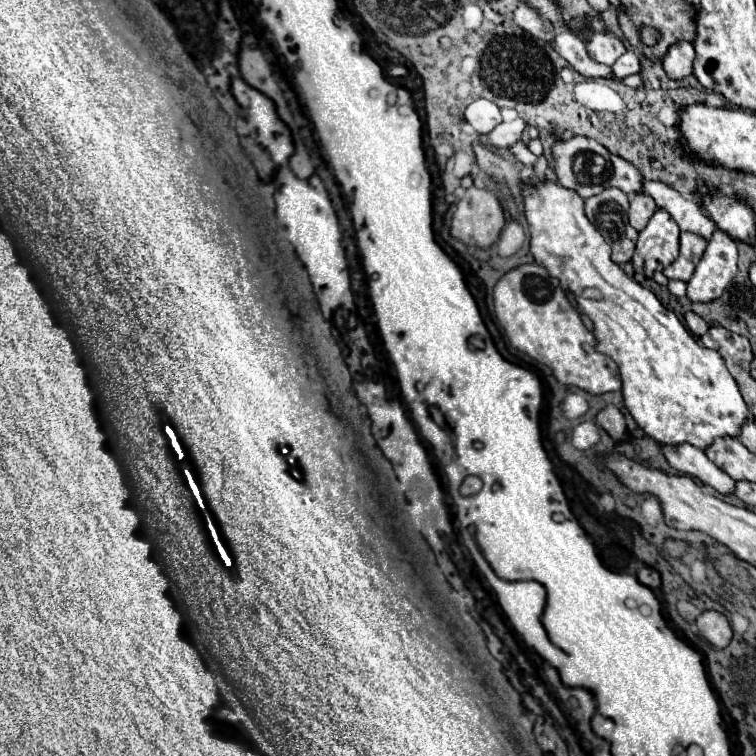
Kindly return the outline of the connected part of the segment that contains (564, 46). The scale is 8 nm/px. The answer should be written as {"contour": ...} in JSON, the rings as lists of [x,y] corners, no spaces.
{"contour":[[[563,32],[553,40],[555,50],[569,62],[573,70],[577,70],[585,78],[609,78],[615,80],[615,74],[609,66],[601,66],[599,62],[593,62],[585,44],[571,32]]]}

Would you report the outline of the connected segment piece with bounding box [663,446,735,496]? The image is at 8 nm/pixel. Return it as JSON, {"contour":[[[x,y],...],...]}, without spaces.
{"contour":[[[663,446],[663,454],[677,472],[691,476],[705,486],[711,486],[723,496],[735,494],[733,478],[717,468],[703,450],[693,450],[693,446],[677,446],[677,450],[669,450],[669,446]]]}

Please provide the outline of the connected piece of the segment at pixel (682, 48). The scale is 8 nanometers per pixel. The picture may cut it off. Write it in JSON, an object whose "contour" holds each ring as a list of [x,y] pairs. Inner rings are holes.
{"contour":[[[681,40],[681,42],[675,42],[667,50],[667,54],[663,58],[663,68],[669,78],[679,80],[679,78],[685,78],[693,72],[693,60],[695,60],[693,44],[687,40]]]}

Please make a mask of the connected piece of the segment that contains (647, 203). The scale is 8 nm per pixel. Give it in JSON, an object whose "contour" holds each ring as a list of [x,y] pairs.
{"contour":[[[639,192],[639,194],[631,194],[629,198],[629,224],[635,230],[643,230],[649,222],[649,218],[653,216],[653,212],[657,210],[657,204],[653,202],[653,198],[649,198],[647,194]]]}

